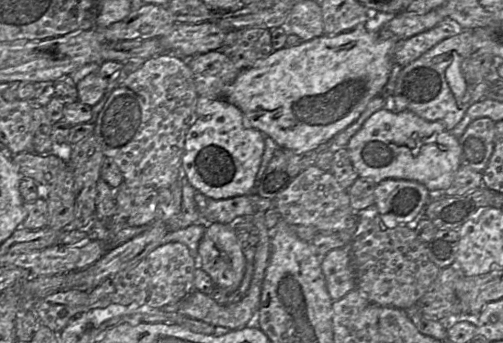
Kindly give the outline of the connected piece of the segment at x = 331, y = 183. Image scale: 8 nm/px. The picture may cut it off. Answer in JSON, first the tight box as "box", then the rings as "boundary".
{"box":[273,166,357,233],"boundary":[[[309,166],[274,200],[273,208],[290,226],[313,226],[322,233],[337,233],[357,227],[357,211],[350,205],[347,190],[343,189],[330,171]]]}

